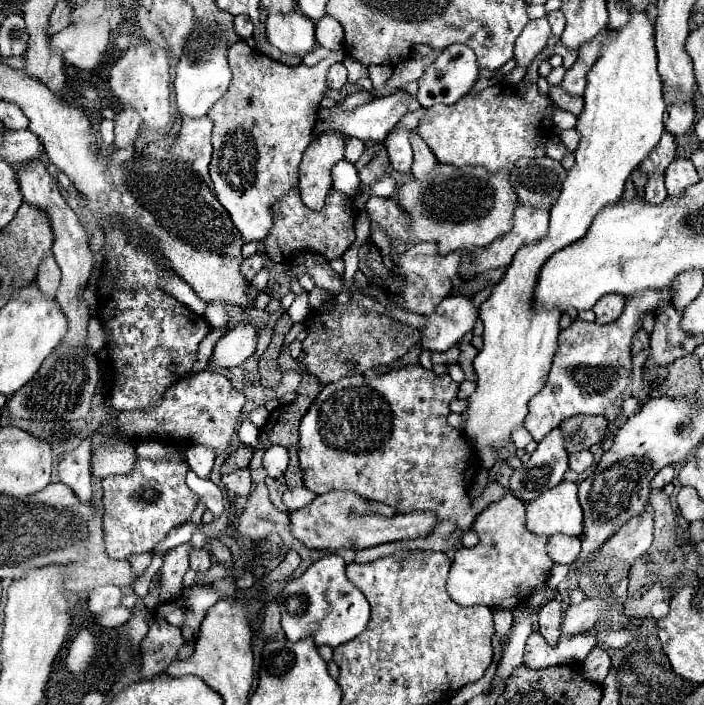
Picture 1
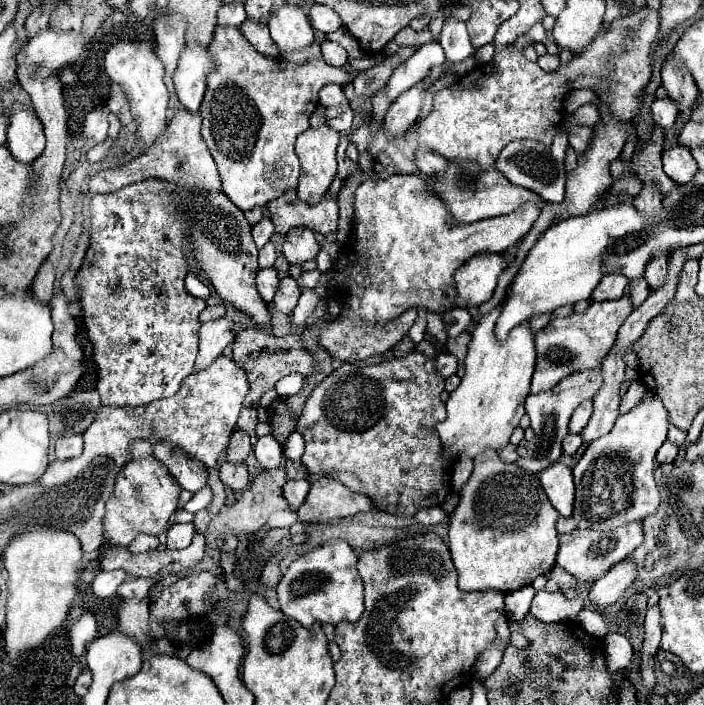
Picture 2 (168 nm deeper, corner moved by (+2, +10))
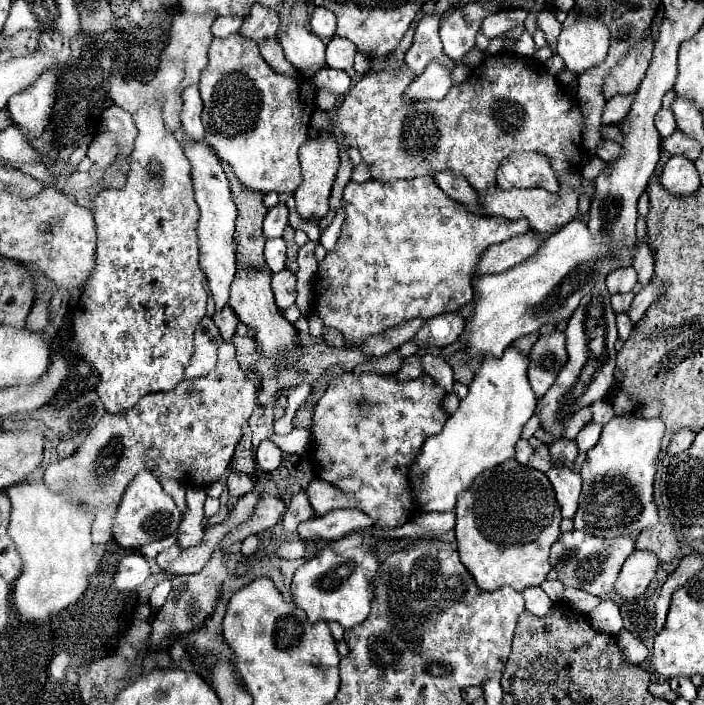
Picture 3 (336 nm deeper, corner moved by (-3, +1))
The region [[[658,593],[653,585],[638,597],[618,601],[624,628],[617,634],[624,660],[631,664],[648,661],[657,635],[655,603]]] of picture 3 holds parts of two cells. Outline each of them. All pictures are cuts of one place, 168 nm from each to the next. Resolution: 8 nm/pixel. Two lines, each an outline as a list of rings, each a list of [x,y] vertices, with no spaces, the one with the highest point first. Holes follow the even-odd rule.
[[[651,585],[638,597],[618,601],[624,628],[640,638],[648,650],[653,649],[654,638],[657,635],[655,603],[658,597],[656,589]]]
[[[626,628],[619,631],[617,640],[627,663],[641,664],[648,661],[649,656],[651,656],[651,650],[648,650],[644,642],[630,631],[627,631]]]

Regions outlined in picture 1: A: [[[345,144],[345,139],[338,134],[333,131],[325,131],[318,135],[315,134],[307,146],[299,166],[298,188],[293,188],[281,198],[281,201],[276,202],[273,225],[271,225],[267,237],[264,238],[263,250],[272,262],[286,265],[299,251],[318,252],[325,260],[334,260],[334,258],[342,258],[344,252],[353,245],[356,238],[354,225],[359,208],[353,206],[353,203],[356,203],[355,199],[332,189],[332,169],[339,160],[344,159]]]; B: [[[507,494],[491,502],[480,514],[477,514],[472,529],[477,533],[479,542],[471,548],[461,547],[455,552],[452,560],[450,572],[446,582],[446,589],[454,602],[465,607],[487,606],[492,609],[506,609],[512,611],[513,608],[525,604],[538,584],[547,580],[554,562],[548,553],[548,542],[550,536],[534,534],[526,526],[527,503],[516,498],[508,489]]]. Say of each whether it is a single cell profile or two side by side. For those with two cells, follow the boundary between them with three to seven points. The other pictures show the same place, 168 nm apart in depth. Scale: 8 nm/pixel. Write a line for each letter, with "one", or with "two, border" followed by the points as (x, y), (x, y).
A: two, border (298, 188), (302, 203), (316, 210), (322, 207), (331, 188)
B: one

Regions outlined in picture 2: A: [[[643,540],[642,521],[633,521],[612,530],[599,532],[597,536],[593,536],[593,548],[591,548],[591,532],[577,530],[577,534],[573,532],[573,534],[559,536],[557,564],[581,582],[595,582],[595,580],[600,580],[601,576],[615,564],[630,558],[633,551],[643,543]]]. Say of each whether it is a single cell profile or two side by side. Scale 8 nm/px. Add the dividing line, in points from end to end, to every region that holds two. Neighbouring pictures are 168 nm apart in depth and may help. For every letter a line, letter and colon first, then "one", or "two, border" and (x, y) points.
A: one

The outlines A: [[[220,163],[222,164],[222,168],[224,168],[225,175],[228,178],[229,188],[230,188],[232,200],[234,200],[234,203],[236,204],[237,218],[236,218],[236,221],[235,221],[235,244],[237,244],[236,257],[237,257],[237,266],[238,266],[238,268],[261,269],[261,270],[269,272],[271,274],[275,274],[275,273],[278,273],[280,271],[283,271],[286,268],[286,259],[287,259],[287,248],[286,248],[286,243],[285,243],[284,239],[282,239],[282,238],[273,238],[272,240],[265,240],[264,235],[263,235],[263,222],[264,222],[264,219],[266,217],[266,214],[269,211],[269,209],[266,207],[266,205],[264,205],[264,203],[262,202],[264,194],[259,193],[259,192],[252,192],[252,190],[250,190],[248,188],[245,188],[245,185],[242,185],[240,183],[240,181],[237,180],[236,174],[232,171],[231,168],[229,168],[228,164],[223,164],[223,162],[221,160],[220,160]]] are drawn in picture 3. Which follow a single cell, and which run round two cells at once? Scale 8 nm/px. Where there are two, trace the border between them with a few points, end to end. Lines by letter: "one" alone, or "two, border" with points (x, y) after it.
A: two, border (265, 240), (262, 252), (270, 272)

